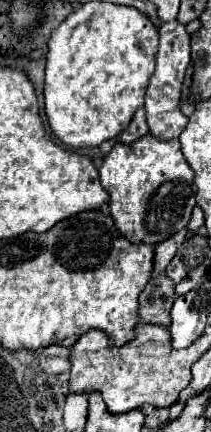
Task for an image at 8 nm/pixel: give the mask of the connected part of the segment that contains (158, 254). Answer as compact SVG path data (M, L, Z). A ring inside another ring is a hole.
M187 230L177 232L173 238L161 242L155 246L155 264L153 264L153 274L159 274L165 270L165 266L171 262L171 258L175 256L175 252L179 250L179 246L185 242L185 234Z

